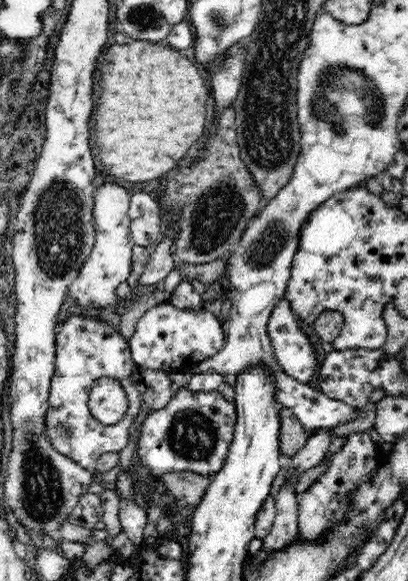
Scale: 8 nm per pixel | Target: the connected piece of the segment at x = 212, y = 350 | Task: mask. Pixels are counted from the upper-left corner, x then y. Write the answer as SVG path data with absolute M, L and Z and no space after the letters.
M170 302L159 303L139 318L129 341L131 357L137 366L172 372L193 368L215 355L225 345L225 319L201 308L201 311L181 309Z

